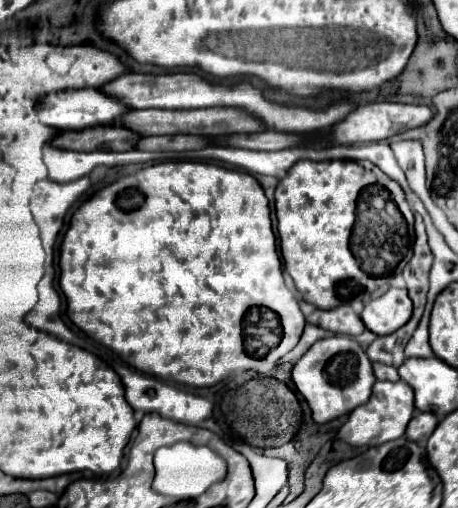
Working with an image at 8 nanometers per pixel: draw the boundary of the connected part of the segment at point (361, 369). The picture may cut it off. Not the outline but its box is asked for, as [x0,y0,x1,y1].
[293,335,375,423]

